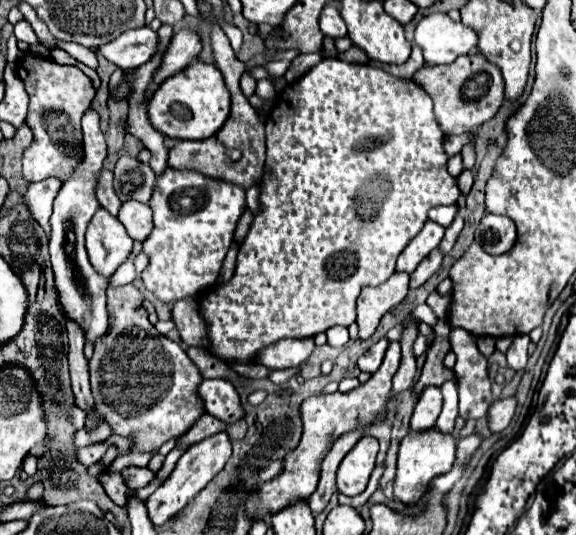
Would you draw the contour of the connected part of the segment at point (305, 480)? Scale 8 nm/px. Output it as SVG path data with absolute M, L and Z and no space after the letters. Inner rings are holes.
M391 342L381 368L371 376L369 382L361 384L359 388L355 388L347 394L341 394L341 392L319 394L319 396L307 398L301 404L303 438L301 438L299 446L285 456L285 470L281 472L281 476L277 476L271 482L265 482L259 490L253 492L251 500L247 502L247 510L249 510L251 518L265 518L267 514L277 512L277 510L285 508L287 504L293 504L295 500L303 500L303 498L307 500L315 492L317 480L319 480L319 470L321 470L321 460L329 452L333 440L357 426L373 424L377 418L383 418L387 398L391 398L391 378L397 372L399 362L401 362L401 344Z

